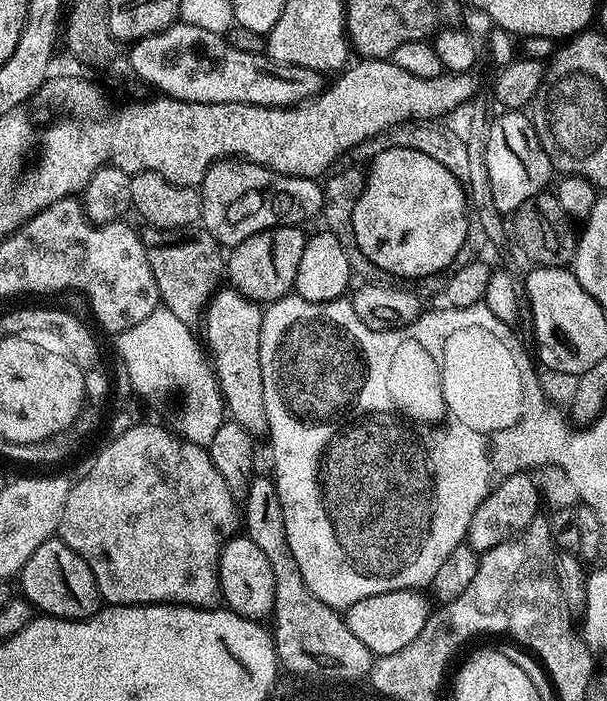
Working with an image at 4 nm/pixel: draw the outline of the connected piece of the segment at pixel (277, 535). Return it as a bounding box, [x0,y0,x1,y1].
[242,475,374,673]

